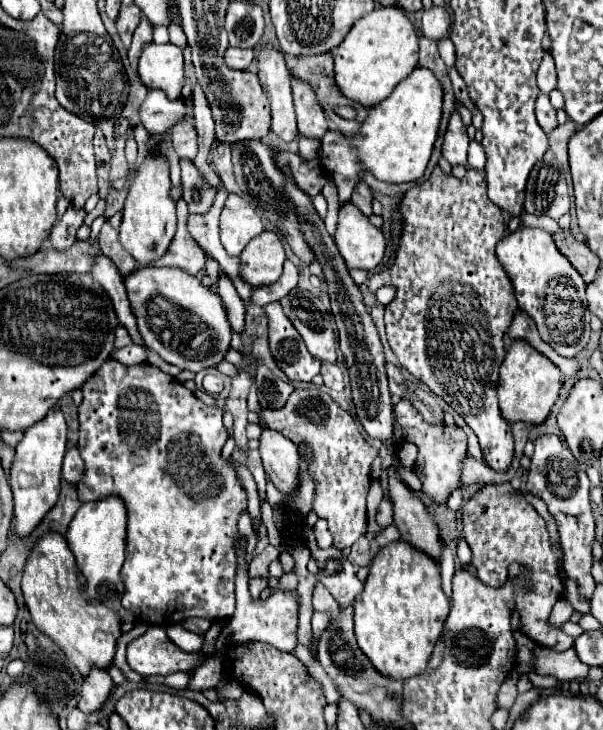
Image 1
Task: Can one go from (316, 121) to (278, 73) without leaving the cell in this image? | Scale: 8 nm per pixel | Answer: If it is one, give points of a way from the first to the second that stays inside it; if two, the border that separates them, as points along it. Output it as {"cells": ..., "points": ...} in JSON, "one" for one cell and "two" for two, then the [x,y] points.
{"cells":"two","points":[[292,74],[291,87],[293,92],[295,115],[297,118],[298,130],[300,131],[301,135]]}

